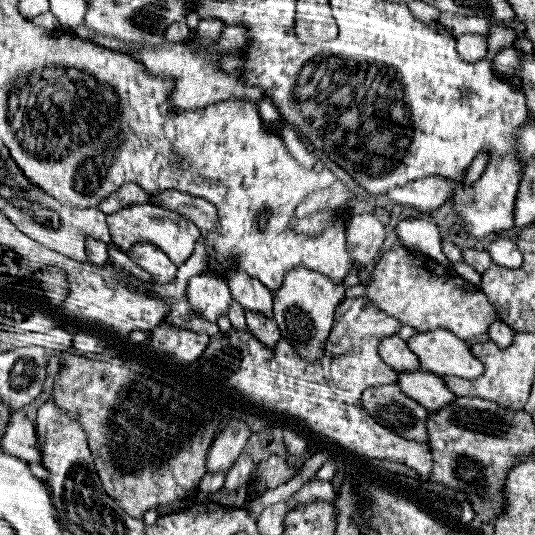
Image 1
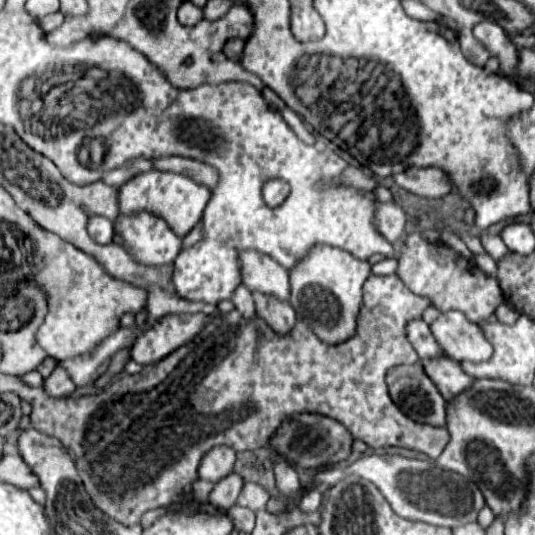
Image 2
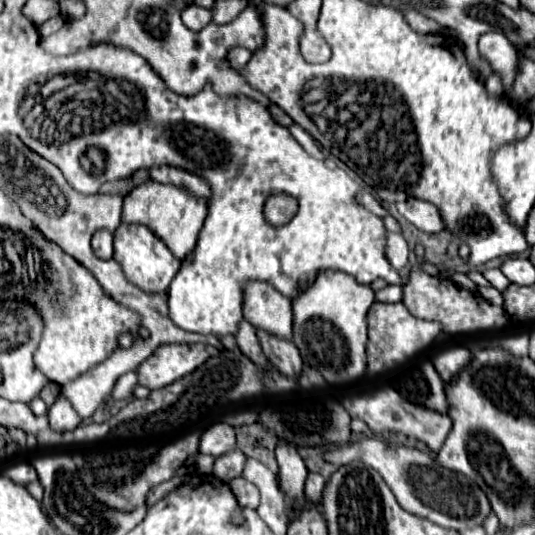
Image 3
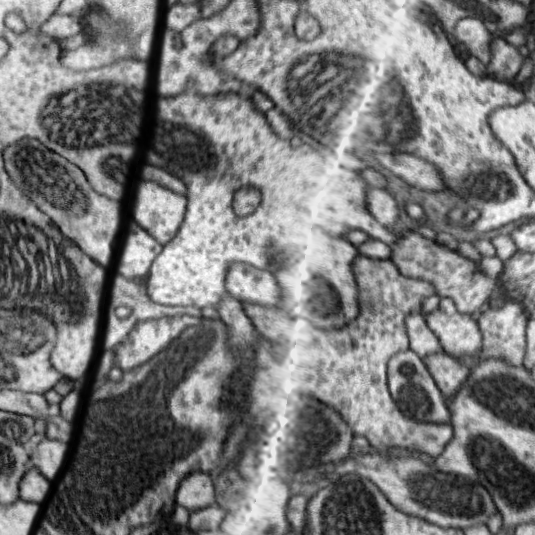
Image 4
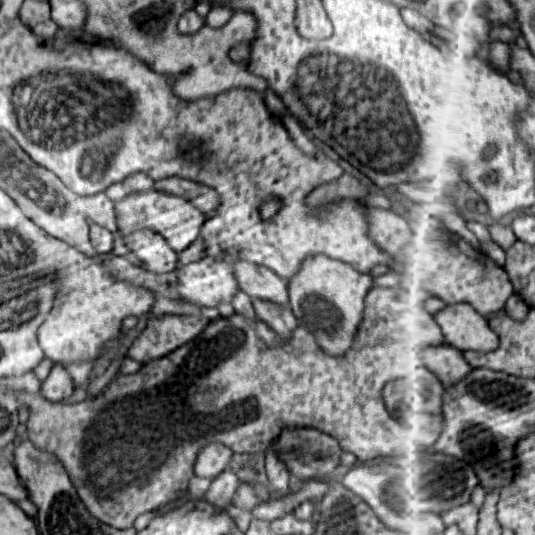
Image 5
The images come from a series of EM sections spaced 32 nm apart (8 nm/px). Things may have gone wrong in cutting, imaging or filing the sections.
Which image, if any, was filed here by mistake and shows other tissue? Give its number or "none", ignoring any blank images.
none

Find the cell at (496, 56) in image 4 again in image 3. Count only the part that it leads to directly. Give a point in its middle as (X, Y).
(529, 80)

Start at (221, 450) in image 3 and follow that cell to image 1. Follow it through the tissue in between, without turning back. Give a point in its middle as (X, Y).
(227, 449)

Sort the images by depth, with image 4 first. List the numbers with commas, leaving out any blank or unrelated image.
4, 3, 2, 5, 1

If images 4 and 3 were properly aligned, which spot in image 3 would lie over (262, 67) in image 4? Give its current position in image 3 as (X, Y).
(274, 83)

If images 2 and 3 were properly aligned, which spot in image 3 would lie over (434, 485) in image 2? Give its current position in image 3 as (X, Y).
(438, 481)

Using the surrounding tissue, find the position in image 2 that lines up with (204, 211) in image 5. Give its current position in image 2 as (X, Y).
(208, 191)

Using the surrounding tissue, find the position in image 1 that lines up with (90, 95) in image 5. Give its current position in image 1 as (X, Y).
(85, 96)

